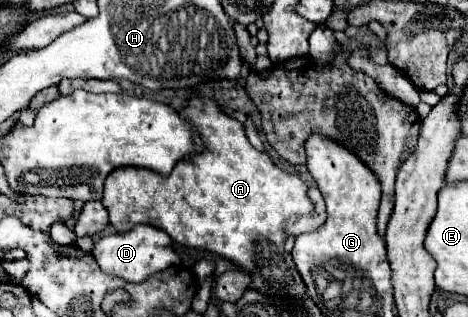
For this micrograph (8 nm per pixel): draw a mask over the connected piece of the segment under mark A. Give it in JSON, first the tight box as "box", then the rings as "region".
{"box":[102,97,314,299],"region":[[[194,97],[186,103],[184,121],[196,127],[200,139],[204,141],[204,149],[188,159],[182,159],[174,167],[170,177],[162,177],[160,173],[138,167],[118,167],[116,171],[112,171],[104,183],[102,197],[102,203],[110,215],[110,223],[116,227],[118,233],[126,233],[132,229],[132,225],[138,223],[150,223],[158,229],[164,229],[180,245],[208,249],[226,259],[232,259],[252,275],[252,289],[270,295],[290,295],[296,299],[304,299],[306,287],[300,273],[296,271],[292,257],[284,251],[286,235],[280,225],[292,215],[312,213],[314,205],[308,199],[308,187],[296,175],[286,175],[278,165],[274,165],[268,153],[254,149],[244,135],[242,123],[220,111],[216,101],[210,99],[210,105],[206,105],[204,101],[202,105],[198,105],[200,99],[202,97]]]}

